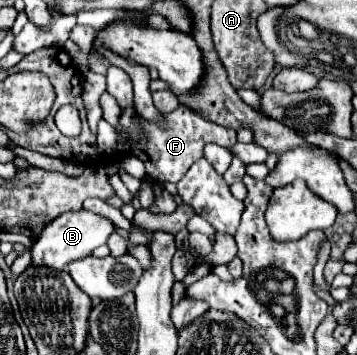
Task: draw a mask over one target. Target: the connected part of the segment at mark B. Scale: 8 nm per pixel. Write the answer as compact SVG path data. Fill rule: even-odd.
M81 208L79 212L65 212L53 222L49 222L43 229L41 236L37 238L36 255L32 258L34 266L49 266L55 270L63 270L71 260L89 256L97 246L103 246L107 238L115 232L115 226L109 218L89 212Z

